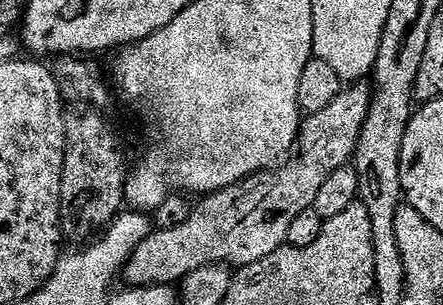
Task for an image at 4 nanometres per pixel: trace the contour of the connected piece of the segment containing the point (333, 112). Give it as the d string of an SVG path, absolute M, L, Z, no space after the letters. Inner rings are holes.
M357 82L342 87L331 106L319 110L319 114L304 117L295 136L292 159L276 170L259 172L221 192L208 193L202 199L205 201L192 209L183 226L150 231L149 237L136 248L123 269L124 283L135 288L173 286L191 274L191 270L199 270L208 264L254 264L286 247L291 222L295 222L303 210L313 207L323 182L354 159L372 100L368 83Z

